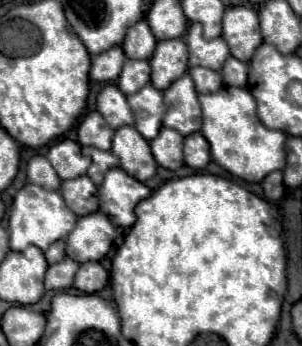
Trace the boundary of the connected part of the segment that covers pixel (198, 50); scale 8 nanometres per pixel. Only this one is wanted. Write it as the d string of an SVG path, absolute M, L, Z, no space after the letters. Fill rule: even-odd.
M191 23L187 33L183 35L189 49L189 69L191 67L207 67L219 71L229 57L229 47L223 37L205 39L201 23Z

